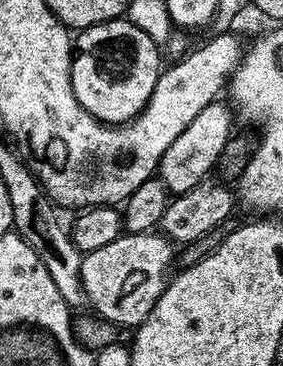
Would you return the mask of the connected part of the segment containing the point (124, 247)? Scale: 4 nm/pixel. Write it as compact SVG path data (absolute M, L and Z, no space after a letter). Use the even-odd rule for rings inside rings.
M160 231L125 232L119 238L115 238L115 242L107 242L107 246L102 246L99 250L91 250L82 255L81 281L83 282L85 299L91 308L93 306L92 311L101 319L109 320L122 329L136 329L138 324L149 317L155 302L159 302L159 298L171 276L169 264L171 268L174 260L174 245Z

